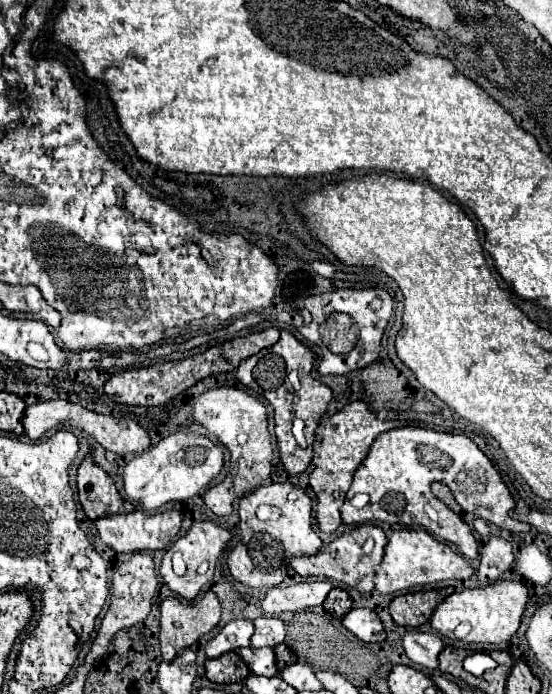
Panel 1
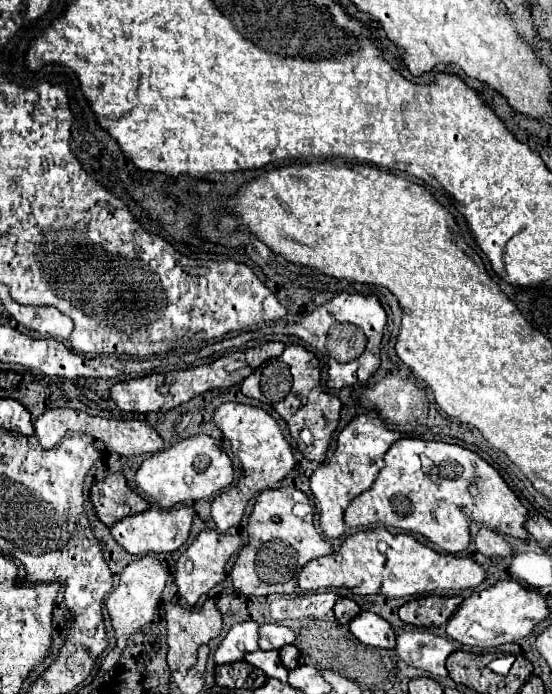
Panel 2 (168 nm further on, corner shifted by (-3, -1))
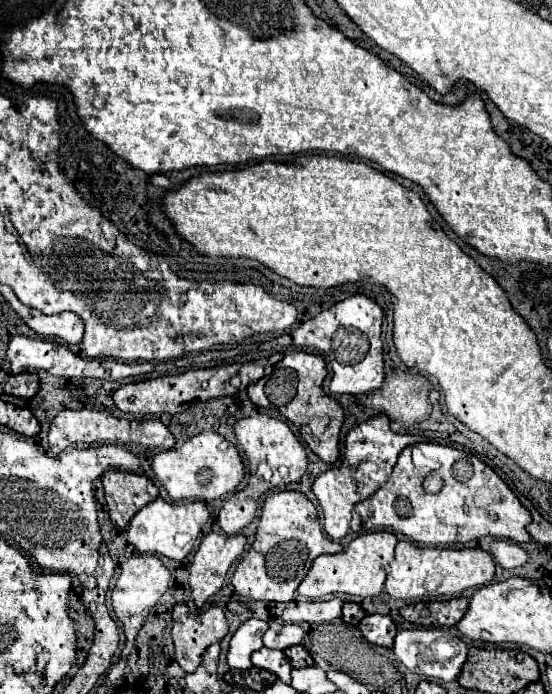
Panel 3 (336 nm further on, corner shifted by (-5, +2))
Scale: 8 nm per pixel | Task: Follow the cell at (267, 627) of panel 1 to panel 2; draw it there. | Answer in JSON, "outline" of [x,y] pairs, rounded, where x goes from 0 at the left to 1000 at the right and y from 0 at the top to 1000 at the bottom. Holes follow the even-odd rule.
{"outline":[[[476,899],[469,905],[469,934],[473,937],[491,937],[491,934],[513,934],[520,928],[531,928],[534,914],[527,905],[513,902],[513,899]]]}

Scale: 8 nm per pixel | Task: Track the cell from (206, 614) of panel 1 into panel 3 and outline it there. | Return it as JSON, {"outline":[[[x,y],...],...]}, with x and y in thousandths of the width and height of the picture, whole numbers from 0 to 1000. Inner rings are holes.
{"outline":[[[321,869],[313,878],[313,927],[317,950],[339,967],[350,970],[368,941],[382,927],[400,924],[411,915],[415,903],[408,886],[397,875],[382,872],[368,883],[346,883],[335,869]]]}

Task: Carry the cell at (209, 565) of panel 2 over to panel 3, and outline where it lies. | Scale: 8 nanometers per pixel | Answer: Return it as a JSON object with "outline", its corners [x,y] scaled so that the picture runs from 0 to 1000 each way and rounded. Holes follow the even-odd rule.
{"outline":[[[382,765],[368,774],[342,817],[342,843],[357,875],[400,849],[411,820],[444,791],[444,771],[408,771]]]}

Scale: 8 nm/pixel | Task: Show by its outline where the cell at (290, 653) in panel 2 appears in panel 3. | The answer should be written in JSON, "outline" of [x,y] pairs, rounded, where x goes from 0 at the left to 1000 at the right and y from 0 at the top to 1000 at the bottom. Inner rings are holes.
{"outline":[[[534,929],[534,932],[520,932],[516,944],[524,947],[531,961],[560,961],[567,958],[567,950],[560,944],[560,938],[549,929]]]}

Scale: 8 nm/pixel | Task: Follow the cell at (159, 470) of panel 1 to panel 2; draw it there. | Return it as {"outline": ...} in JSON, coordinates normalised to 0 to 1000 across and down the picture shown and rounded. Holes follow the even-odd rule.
{"outline":[[[357,625],[266,660],[248,677],[245,695],[252,706],[281,718],[292,732],[310,732],[317,726],[339,726],[389,715],[393,709],[415,703],[422,695],[422,671],[404,643],[389,631]]]}

